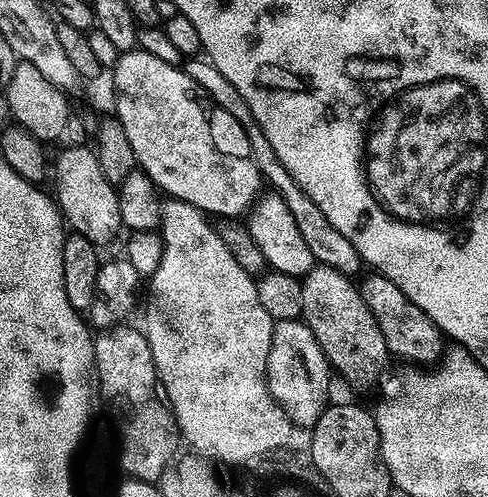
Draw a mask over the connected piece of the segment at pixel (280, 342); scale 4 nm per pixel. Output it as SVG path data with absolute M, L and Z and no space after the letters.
M302 319L277 320L266 366L267 386L274 399L286 410L291 422L299 428L313 428L316 420L326 411L331 402L330 375L332 368L324 349L320 349L320 341L316 341L306 322Z

